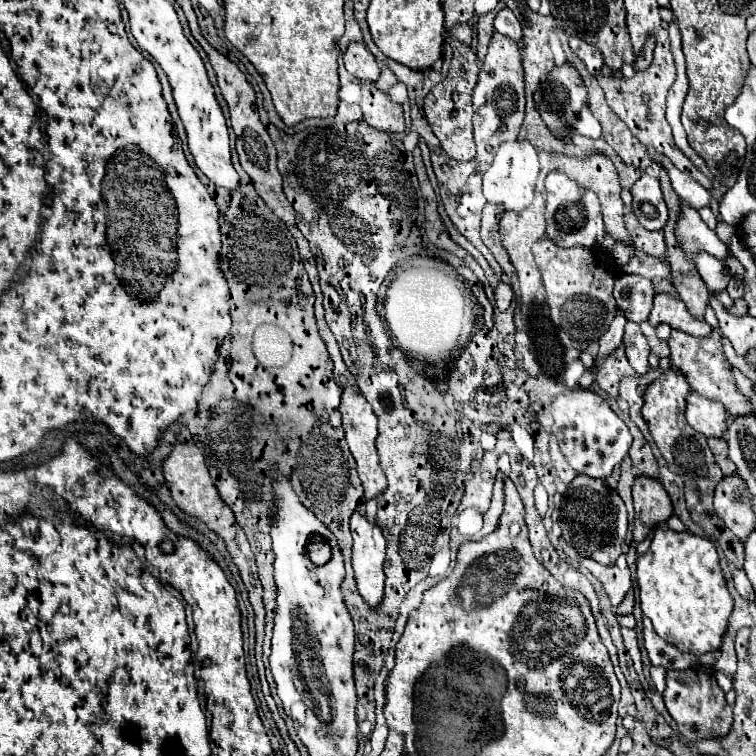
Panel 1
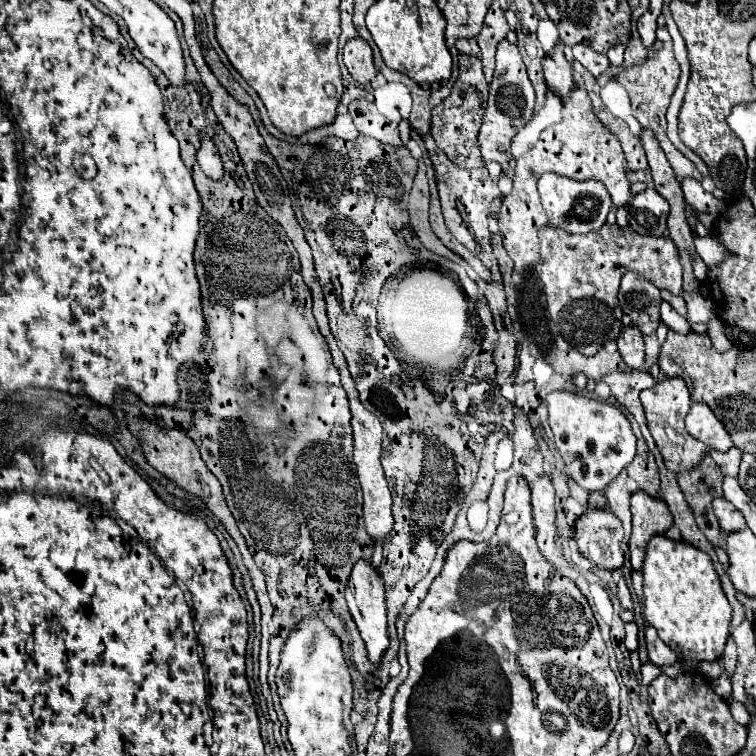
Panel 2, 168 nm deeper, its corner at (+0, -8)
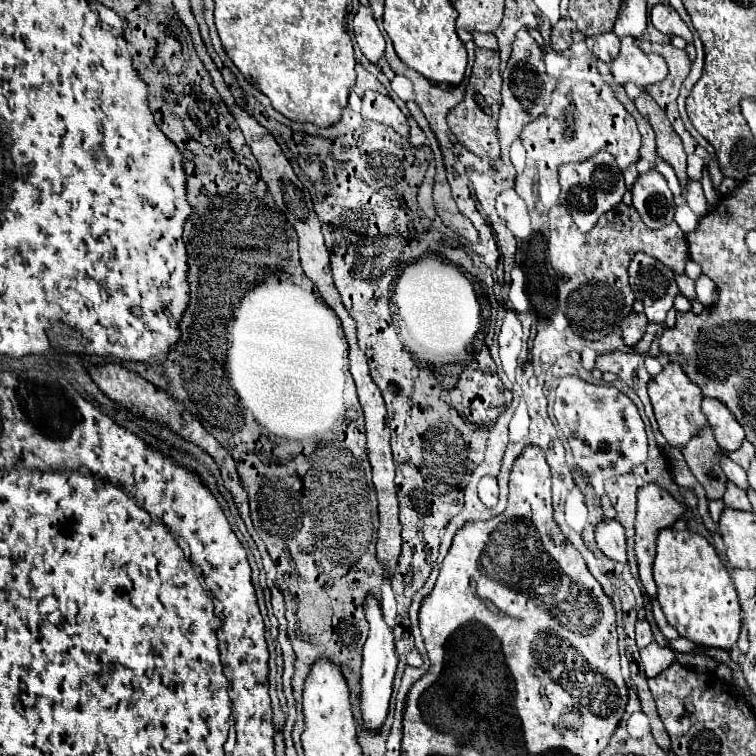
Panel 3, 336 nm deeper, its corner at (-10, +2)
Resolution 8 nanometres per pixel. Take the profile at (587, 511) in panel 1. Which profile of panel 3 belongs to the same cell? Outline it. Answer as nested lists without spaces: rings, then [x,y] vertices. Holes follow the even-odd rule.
[[[604,520],[596,528],[598,548],[614,562],[626,564],[626,536],[616,520]]]

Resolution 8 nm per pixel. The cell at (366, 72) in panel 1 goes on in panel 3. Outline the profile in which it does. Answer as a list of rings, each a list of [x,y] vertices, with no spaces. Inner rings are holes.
[[[368,6],[358,8],[358,12],[354,16],[354,36],[356,36],[356,42],[362,50],[362,54],[372,64],[376,64],[384,56],[384,44],[386,42],[384,42],[382,32],[376,26],[372,8],[368,8]]]

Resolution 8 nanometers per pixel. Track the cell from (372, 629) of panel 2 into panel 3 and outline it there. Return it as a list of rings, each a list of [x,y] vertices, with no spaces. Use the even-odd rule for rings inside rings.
[[[366,598],[364,610],[366,610],[366,620],[370,622],[370,634],[364,644],[364,662],[362,662],[362,678],[360,678],[362,726],[372,734],[380,734],[380,728],[388,714],[388,700],[392,694],[392,680],[394,680],[398,658],[396,658],[396,648],[394,648],[394,634],[382,618],[380,602],[374,598]]]

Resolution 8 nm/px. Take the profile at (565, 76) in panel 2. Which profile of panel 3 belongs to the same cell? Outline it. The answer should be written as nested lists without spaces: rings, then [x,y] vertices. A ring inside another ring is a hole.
[[[560,18],[560,22],[556,26],[552,26],[552,36],[550,36],[550,46],[556,50],[556,52],[562,52],[566,48],[572,46],[572,30],[568,28],[566,20]]]

